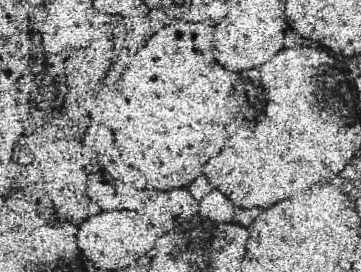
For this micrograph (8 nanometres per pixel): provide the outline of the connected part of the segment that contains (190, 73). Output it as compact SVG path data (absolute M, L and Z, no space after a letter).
M178 21L154 34L132 68L122 76L118 88L100 100L102 124L96 138L100 166L112 178L132 188L178 188L190 186L206 162L226 147L224 104L232 90L234 74L218 63L212 46L210 24Z

